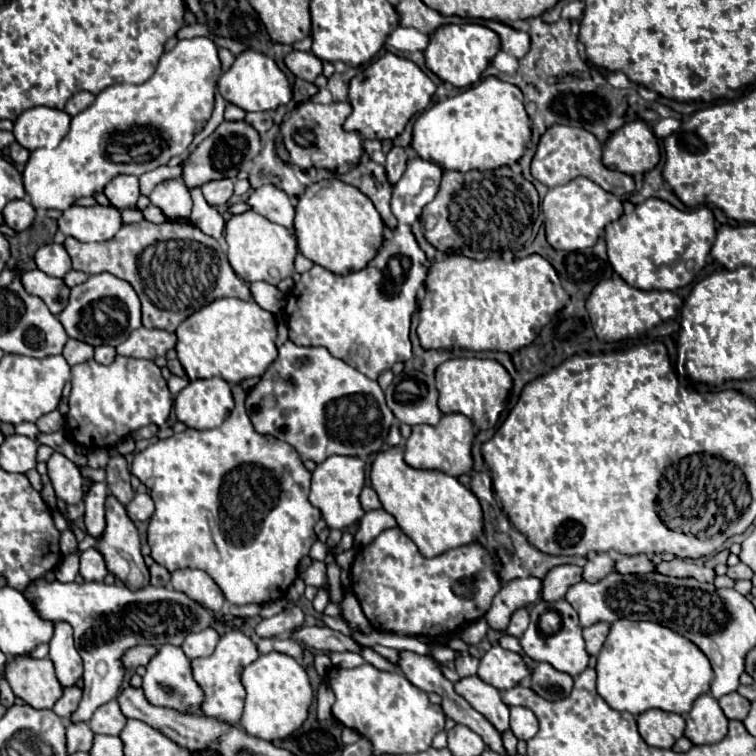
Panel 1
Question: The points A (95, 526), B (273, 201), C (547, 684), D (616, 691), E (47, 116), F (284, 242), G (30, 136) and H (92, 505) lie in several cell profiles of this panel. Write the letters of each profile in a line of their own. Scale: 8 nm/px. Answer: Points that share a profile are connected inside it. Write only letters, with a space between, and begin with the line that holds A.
A H
B
C
D
E G
F

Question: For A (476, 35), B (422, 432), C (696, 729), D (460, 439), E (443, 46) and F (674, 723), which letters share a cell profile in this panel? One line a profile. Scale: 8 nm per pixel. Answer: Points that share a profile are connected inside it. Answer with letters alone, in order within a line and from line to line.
A E
B D
C
F

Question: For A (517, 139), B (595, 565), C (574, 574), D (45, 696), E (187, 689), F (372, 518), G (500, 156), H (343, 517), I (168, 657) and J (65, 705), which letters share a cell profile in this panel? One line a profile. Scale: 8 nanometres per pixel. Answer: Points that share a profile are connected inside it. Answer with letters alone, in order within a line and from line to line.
A G
B
C
D
E I
F
H
J

